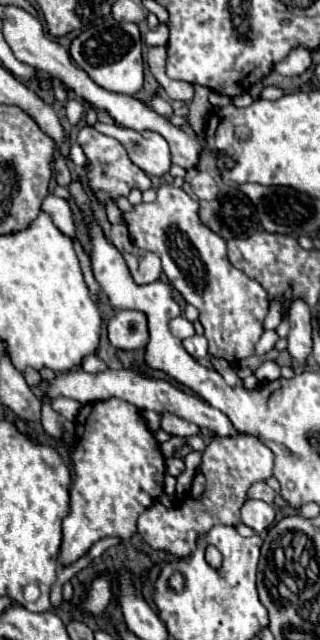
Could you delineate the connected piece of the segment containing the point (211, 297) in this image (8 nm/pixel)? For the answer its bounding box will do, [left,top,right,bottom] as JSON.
[124,184,268,366]

